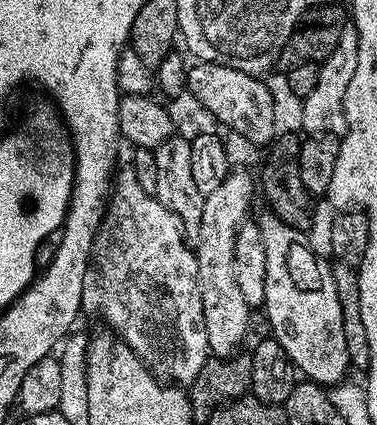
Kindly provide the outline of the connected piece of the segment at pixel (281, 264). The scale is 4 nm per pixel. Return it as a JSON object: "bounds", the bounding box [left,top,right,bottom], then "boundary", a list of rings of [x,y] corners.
{"bounds":[257,210,351,386],"boundary":[[[270,210],[257,216],[265,242],[265,296],[262,310],[267,313],[270,335],[289,354],[300,373],[308,381],[334,386],[344,379],[351,368],[349,350],[345,346],[343,307],[337,298],[337,286],[331,264],[315,256],[303,241],[304,233],[281,222]]]}

